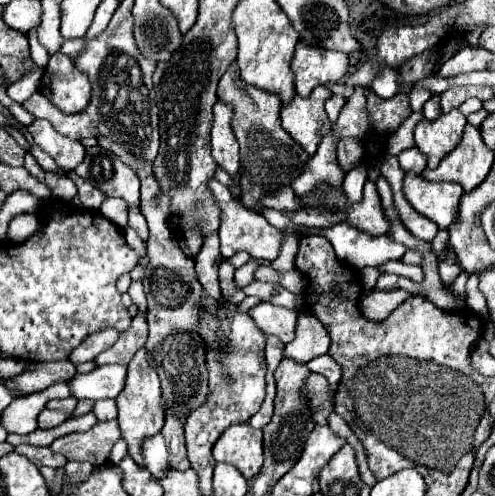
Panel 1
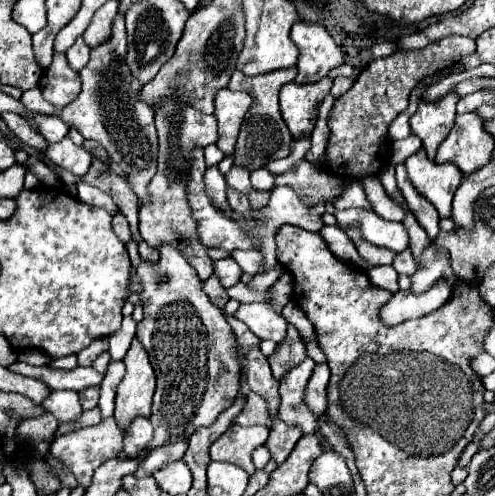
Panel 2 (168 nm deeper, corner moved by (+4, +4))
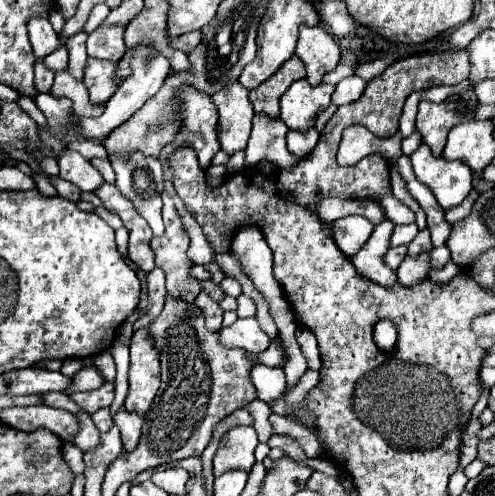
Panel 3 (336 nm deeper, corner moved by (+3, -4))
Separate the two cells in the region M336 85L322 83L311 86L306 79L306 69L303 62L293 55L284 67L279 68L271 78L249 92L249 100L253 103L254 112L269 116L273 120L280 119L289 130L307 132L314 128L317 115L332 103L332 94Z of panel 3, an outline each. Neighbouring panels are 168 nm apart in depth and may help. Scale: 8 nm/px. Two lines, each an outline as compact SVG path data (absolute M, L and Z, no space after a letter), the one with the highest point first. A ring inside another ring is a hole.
M293 55L271 78L251 89L248 96L254 112L267 115L273 120L280 119L281 95L285 94L291 84L302 78L306 78L305 65L299 57Z
M306 78L295 81L280 99L280 120L289 130L307 132L314 128L317 115L332 103L336 85L311 86Z

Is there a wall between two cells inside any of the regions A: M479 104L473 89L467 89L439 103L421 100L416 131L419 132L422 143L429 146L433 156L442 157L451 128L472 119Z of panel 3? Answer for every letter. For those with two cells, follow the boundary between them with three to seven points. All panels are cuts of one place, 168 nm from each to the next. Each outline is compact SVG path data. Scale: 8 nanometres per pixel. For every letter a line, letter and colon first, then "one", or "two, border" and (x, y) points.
A: one

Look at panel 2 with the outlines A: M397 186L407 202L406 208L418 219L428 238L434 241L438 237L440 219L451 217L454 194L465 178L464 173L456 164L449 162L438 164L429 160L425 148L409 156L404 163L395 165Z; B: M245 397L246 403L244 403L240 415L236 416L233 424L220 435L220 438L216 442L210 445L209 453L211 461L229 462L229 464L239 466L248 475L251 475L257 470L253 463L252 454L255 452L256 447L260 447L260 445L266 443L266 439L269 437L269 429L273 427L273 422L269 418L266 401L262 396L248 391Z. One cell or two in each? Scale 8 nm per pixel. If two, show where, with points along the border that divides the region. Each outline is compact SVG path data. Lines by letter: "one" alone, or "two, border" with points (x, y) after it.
A: two, border (402, 163), (405, 165), (405, 170), (411, 183), (435, 207), (440, 218)
B: two, border (233, 424), (258, 423), (268, 429)

